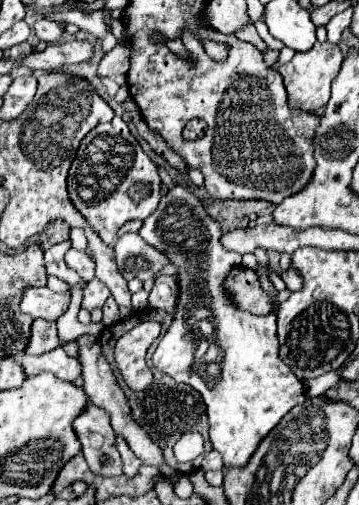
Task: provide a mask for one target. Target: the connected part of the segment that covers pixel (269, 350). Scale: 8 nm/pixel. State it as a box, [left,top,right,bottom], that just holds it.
[140,185,306,467]

